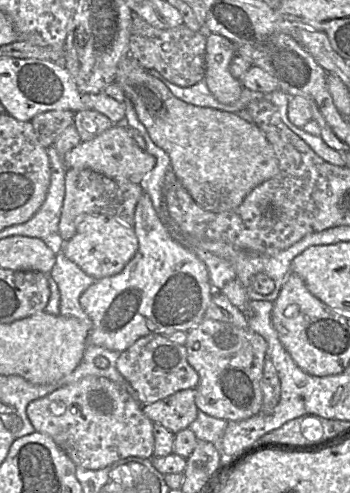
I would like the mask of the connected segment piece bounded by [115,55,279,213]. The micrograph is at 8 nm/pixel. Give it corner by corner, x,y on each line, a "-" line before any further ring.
132,56
123,57
117,68
115,83
131,102
140,122
153,142
170,157
171,169
177,180
203,209
220,213
233,210
258,185
272,178
279,170
272,145
255,123
249,123
236,113
188,104
176,98
167,86
151,75

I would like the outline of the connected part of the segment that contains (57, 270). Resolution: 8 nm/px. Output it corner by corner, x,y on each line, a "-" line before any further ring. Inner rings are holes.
62,253
56,254
55,264
49,274
60,291
60,314
77,318
90,333
92,321
82,309
80,297
96,279

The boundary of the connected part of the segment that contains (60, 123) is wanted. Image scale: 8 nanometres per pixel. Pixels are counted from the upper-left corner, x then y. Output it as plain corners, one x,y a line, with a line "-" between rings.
53,110
33,117
30,122
39,143
45,148
54,145
61,133
73,124
75,113
71,110

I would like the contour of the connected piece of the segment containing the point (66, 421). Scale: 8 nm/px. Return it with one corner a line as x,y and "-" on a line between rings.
89,375
63,385
29,403
26,411
35,431
49,435
76,466
95,470
131,456
147,459
154,457
154,423
144,414
139,401
105,377

